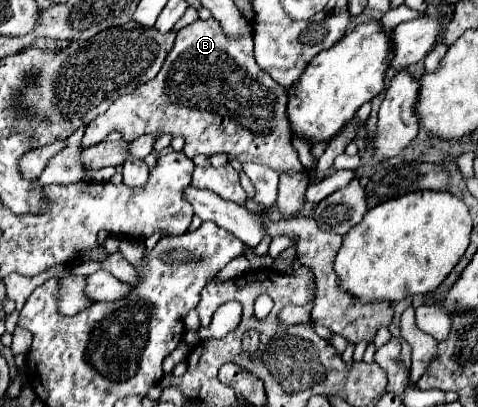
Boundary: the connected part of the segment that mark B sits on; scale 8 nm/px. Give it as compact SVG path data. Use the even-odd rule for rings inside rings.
M197 19L195 23L183 27L177 33L175 45L169 51L161 71L155 79L139 85L133 93L121 95L103 115L99 115L95 121L91 121L85 129L81 147L91 147L101 143L111 131L119 131L125 141L133 141L141 135L153 135L161 137L165 133L181 135L185 139L183 153L187 157L195 157L199 153L211 157L215 153L225 153L231 159L237 159L241 163L261 163L267 165L279 173L293 173L293 171L307 171L293 145L289 143L291 127L289 119L285 115L287 109L287 93L285 89L271 79L271 75L265 75L261 67L257 67L253 57L253 37L243 35L241 39L229 39L223 31L217 19Z

